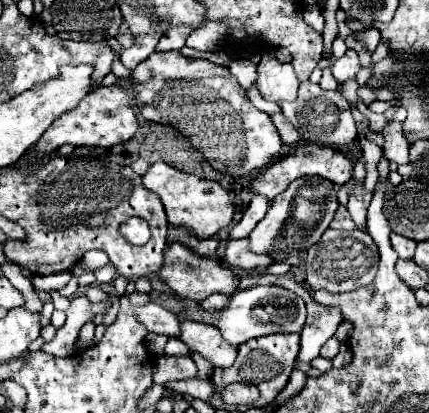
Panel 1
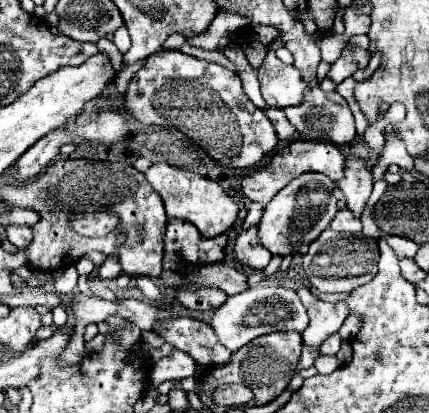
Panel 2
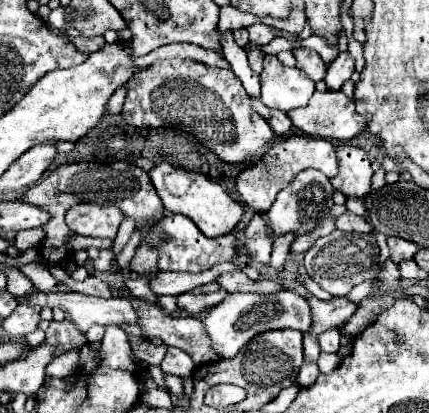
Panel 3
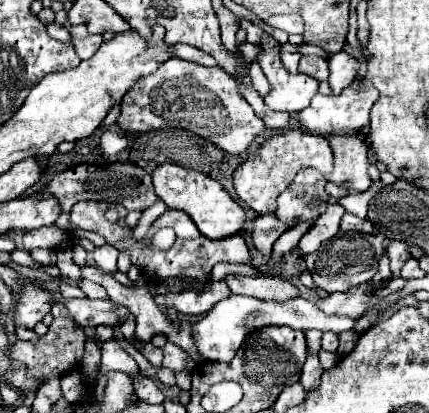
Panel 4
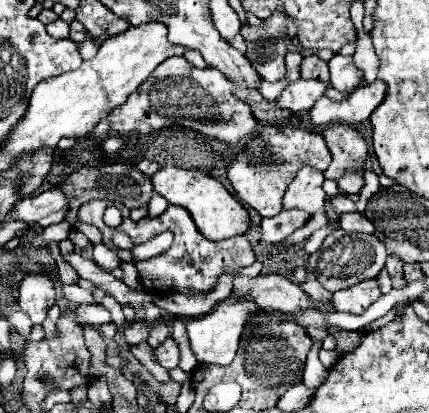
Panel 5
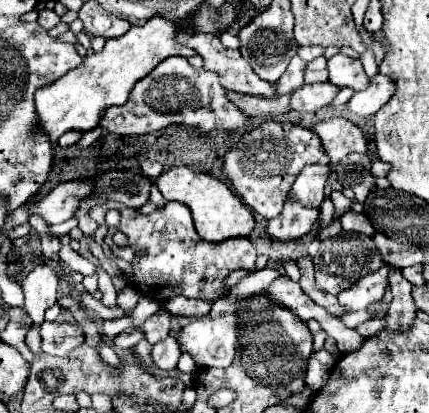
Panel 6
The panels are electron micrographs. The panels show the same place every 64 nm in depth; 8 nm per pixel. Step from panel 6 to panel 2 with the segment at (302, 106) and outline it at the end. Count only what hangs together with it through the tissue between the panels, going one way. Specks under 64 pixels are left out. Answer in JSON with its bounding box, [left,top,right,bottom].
[258,50,314,108]

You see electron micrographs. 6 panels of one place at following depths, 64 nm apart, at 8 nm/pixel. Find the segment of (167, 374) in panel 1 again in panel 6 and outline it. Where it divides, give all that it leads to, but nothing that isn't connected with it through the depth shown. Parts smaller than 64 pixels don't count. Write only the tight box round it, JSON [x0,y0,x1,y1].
[150,336,180,370]

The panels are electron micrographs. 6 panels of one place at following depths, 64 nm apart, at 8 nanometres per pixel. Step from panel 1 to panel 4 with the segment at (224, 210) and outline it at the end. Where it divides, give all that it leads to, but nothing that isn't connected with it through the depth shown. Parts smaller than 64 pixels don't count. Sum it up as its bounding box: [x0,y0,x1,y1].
[152,164,246,240]

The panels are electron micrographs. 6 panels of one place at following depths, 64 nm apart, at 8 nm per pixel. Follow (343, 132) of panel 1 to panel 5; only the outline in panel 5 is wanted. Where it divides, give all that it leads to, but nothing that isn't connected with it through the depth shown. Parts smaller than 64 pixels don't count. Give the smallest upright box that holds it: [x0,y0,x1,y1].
[310,80,386,128]

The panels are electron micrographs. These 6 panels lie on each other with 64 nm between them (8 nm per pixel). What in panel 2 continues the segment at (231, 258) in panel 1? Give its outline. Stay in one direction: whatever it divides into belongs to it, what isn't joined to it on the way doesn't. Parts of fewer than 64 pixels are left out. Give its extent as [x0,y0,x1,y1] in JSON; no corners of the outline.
[234,224,272,270]

